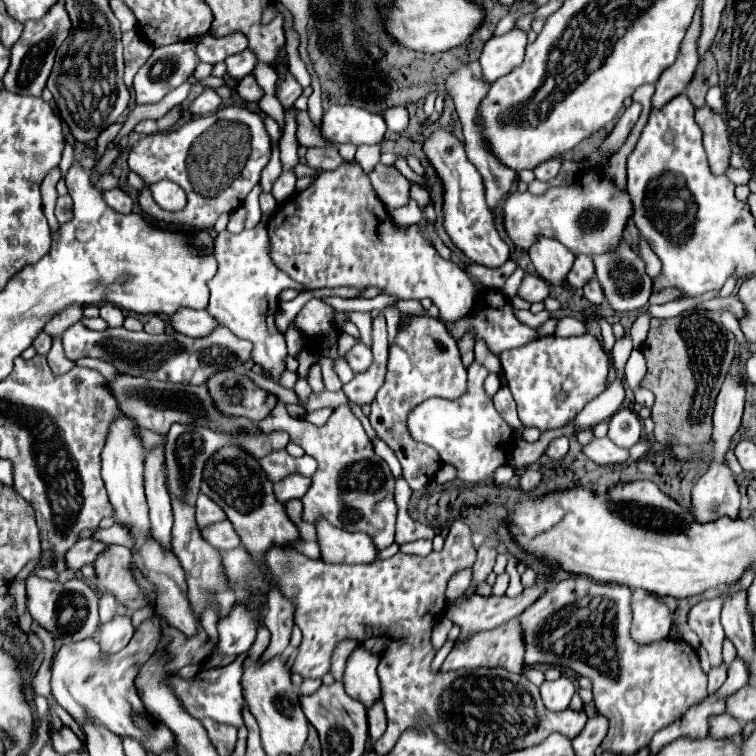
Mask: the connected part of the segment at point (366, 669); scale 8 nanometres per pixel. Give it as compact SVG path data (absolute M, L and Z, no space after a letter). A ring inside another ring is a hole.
M357 646L351 652L351 656L347 658L347 666L343 672L345 692L353 700L367 704L367 708L377 698L381 698L381 684L379 684L379 676L377 676L377 666L379 666L379 656L363 646Z

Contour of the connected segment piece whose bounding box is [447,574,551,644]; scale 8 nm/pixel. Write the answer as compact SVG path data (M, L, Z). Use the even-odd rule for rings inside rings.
M545 574L537 576L537 586L533 588L525 588L523 594L509 598L509 596L471 596L471 600L463 600L463 604L459 604L459 608L455 608L455 612L451 612L451 608L447 610L447 616L459 624L461 632L455 640L463 642L467 638L471 638L477 632L487 632L493 630L501 624L505 624L507 620L519 616L531 602L535 602L535 598L539 598L547 588L549 588L549 578Z

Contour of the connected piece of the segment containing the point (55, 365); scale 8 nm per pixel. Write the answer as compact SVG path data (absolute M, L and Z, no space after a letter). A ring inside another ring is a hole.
M55 336L53 338L53 348L49 350L47 354L47 362L49 362L49 368L53 374L65 374L69 372L75 364L71 360L65 358L63 354L63 346L61 346L61 336Z

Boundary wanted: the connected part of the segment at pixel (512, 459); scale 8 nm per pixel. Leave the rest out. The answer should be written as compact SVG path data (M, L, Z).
M567 424L562 428L543 432L541 438L539 438L537 442L519 440L519 442L515 442L515 444L511 446L511 452L509 452L507 462L509 462L513 468L517 468L517 466L531 466L531 464L535 464L535 462L543 456L547 444L549 444L553 438L564 435L569 438L571 437L571 434L574 434L575 432L576 428L571 424Z

